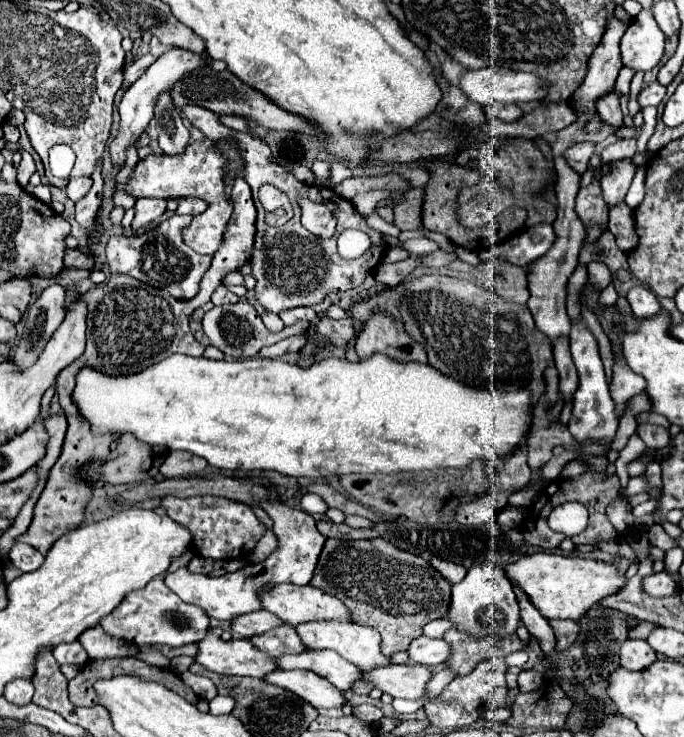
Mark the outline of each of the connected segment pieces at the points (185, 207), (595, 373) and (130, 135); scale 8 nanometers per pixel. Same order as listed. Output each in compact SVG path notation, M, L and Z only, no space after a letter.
M181 198L179 200L179 208L175 210L175 214L201 214L207 208L207 202L199 200L199 198Z
M571 322L571 354L573 354L573 362L577 366L579 372L579 388L573 394L573 414L569 420L569 432L573 434L573 438L577 442L583 442L587 438L597 438L597 440L613 440L619 420L615 416L615 404L609 396L609 386L607 386L607 378L603 372L603 362L599 356L599 344L593 336L593 332L587 328L585 322Z
M173 48L169 52L165 52L155 64L149 66L149 70L135 82L131 84L131 88L125 92L121 104L119 104L119 114L121 114L121 126L119 126L119 134L115 136L115 140L109 144L109 152L111 152L111 162L113 162L113 168L119 170L123 168L125 164L125 158L127 158L127 148L133 146L141 134L145 132L147 124L151 122L151 114L153 114L153 108L155 108L155 100L161 92L165 90L171 90L173 84L177 82L177 78L181 78L185 72L191 72L199 66L205 66L205 60L199 56L199 54L193 54L193 52L187 52L183 48Z

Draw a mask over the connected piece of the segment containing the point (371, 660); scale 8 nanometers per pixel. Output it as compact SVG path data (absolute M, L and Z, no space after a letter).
M305 622L305 624L299 624L295 630L307 648L335 650L337 654L341 654L343 658L353 662L363 672L369 672L377 666L389 666L391 664L391 658L381 652L381 634L369 626L345 624L345 622Z

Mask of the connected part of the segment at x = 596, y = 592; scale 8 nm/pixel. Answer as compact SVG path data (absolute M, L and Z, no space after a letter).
M547 552L523 556L519 562L507 564L505 572L509 580L515 582L529 596L529 600L547 620L557 618L579 622L593 604L597 604L605 596L617 594L617 590L621 590L621 586L625 586L627 582L627 578L619 574L613 562L579 556L559 556Z

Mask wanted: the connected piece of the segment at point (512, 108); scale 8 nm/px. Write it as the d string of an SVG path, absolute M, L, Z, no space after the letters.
M493 104L493 106L488 106L483 108L483 110L485 110L487 121L491 121L491 110L493 110L493 116L495 116L497 120L503 120L503 122L505 122L505 120L511 122L511 120L517 120L517 116L521 116L519 106L515 106L515 104Z

